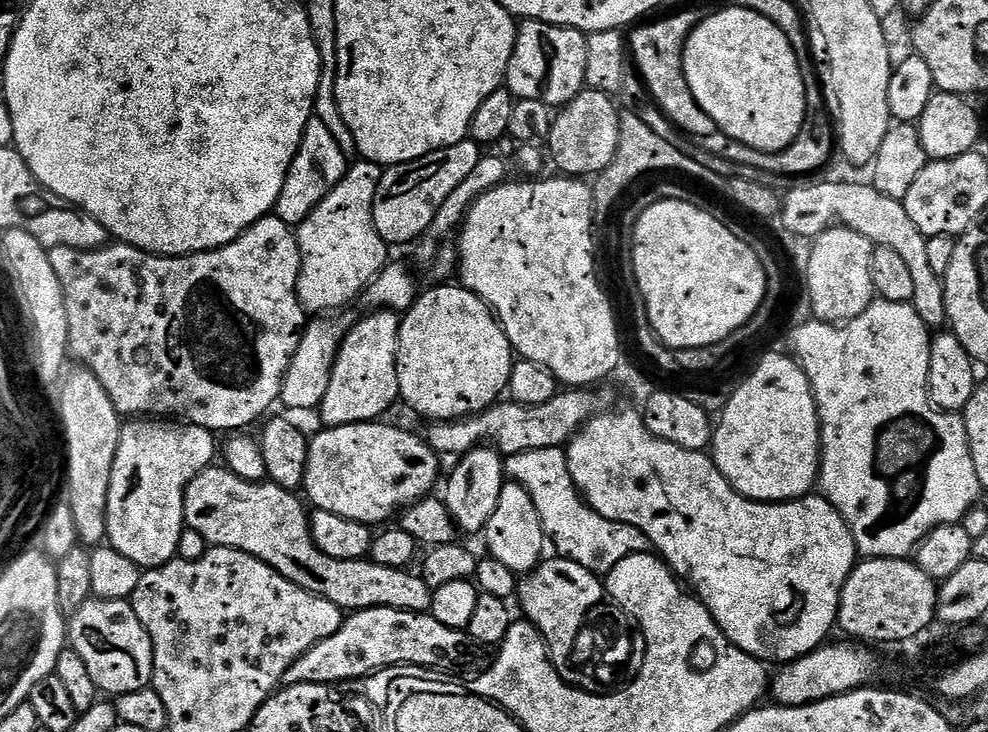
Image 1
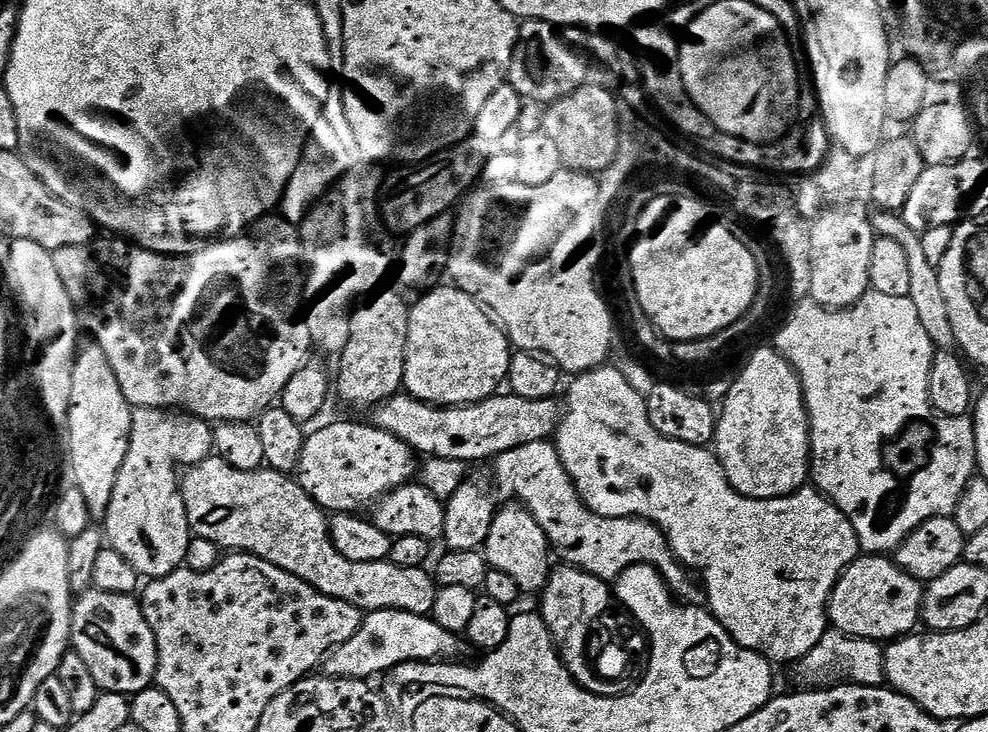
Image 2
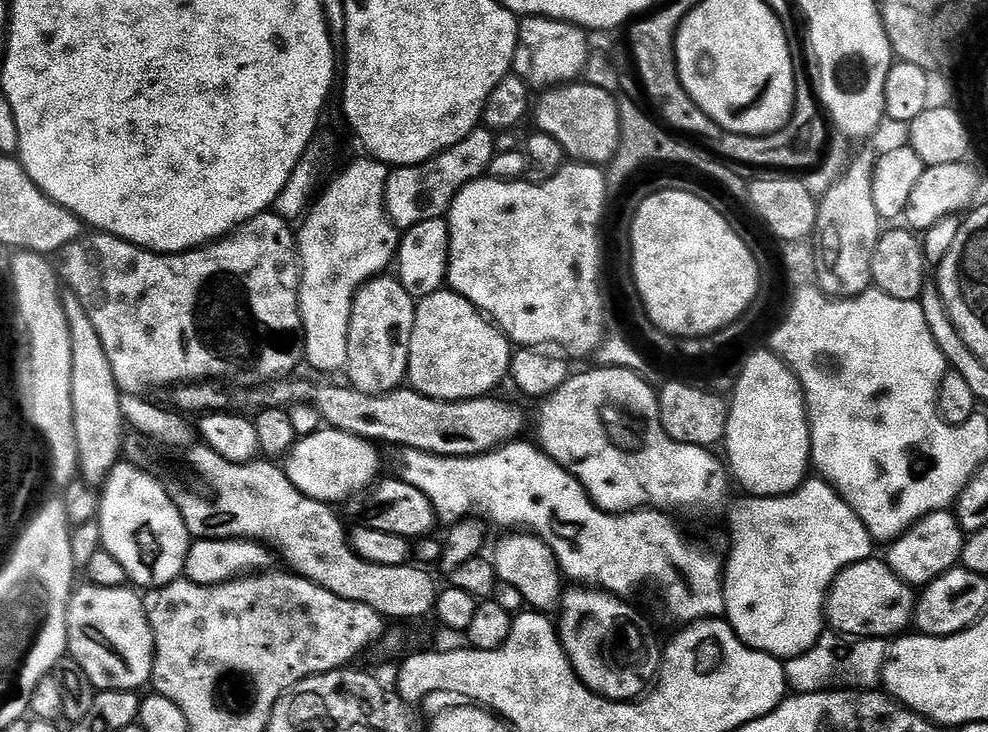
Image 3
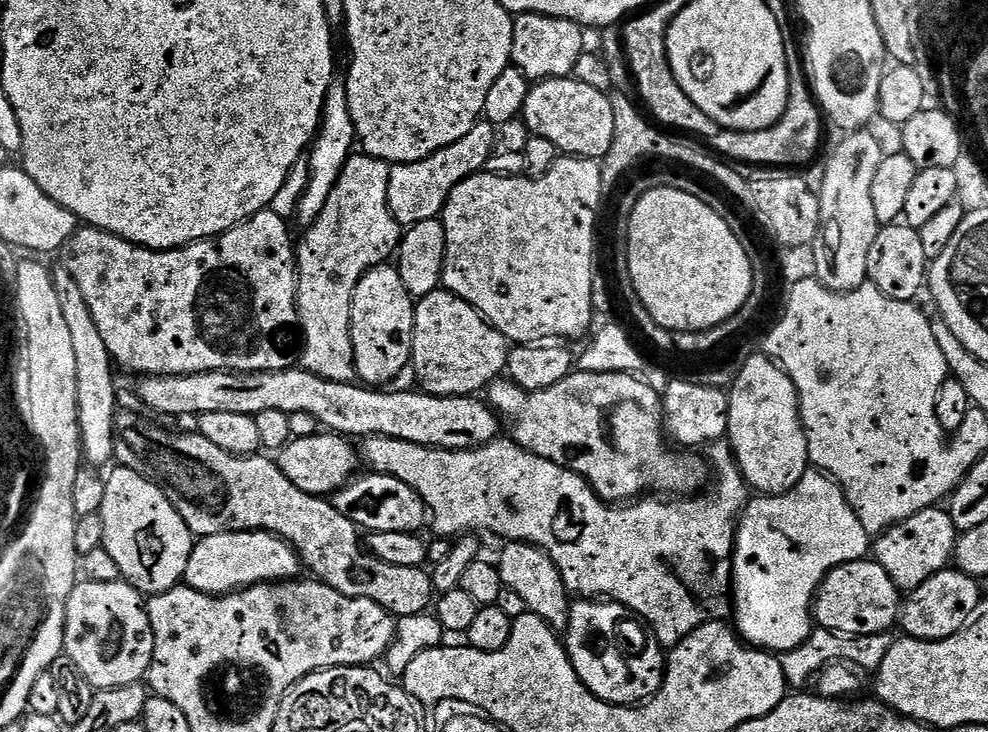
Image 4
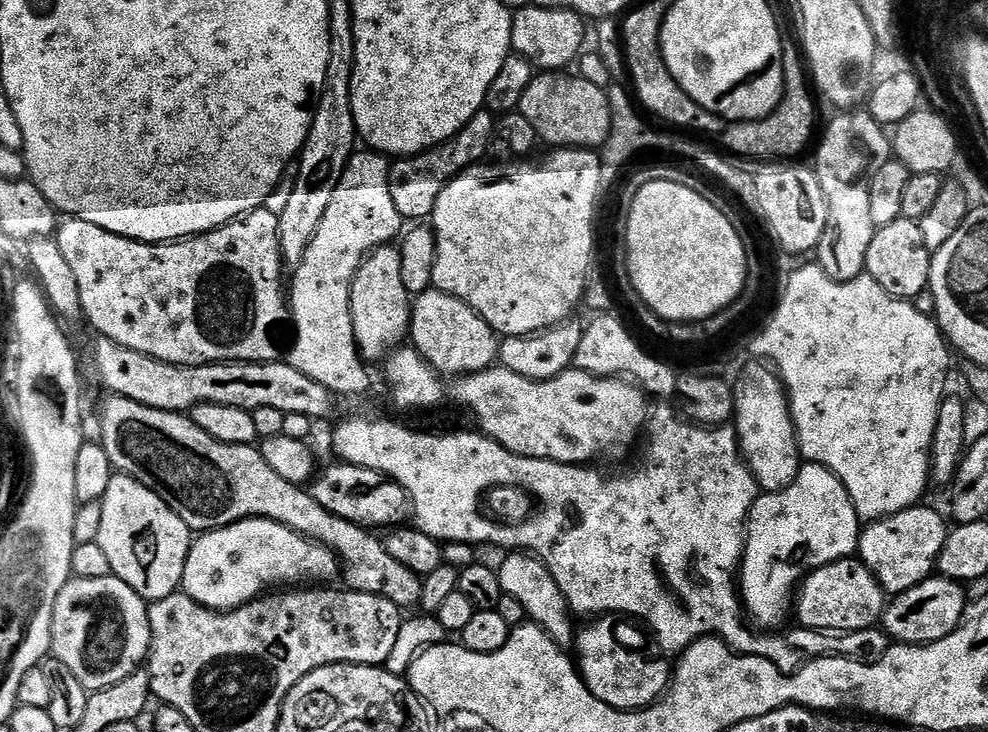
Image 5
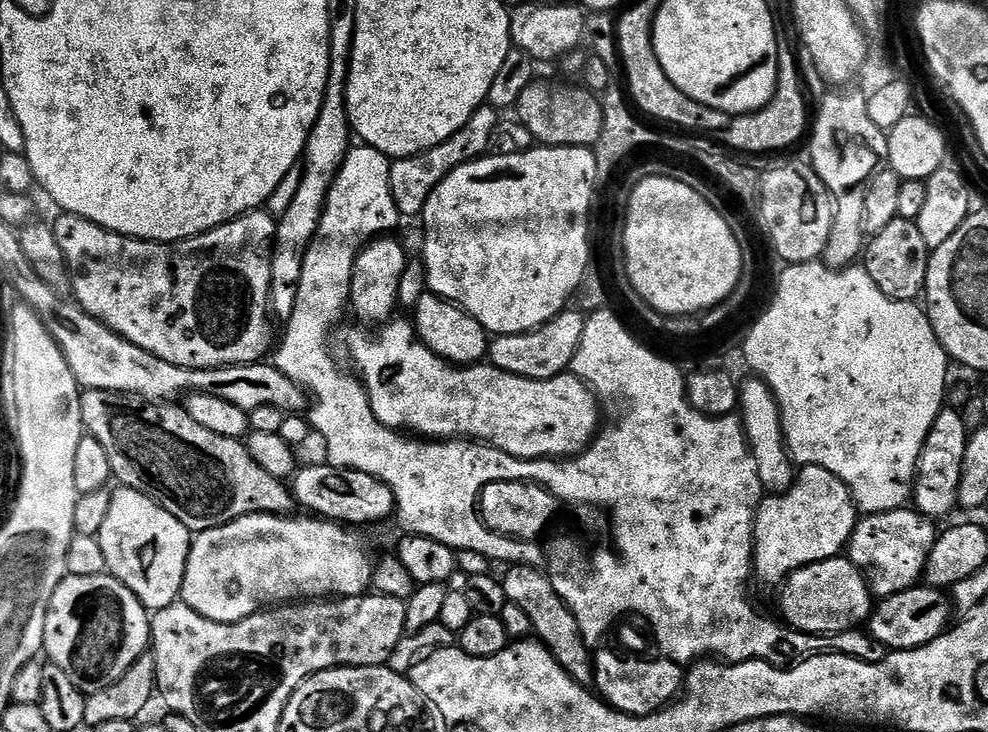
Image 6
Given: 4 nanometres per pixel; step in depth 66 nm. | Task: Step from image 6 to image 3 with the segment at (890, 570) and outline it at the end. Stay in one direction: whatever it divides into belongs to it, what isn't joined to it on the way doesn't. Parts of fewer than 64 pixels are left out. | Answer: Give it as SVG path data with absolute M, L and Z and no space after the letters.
M951 511L932 512L887 545L886 562L898 578L920 590L960 564L965 539L966 533Z

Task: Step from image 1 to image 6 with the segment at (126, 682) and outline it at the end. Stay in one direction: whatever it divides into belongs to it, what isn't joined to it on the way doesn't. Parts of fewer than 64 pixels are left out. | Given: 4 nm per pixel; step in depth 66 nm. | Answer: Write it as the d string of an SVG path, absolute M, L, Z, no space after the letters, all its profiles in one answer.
M105 574L94 578L65 576L50 598L50 610L46 610L46 630L44 631L43 655L58 670L66 670L72 681L85 694L101 692L106 686L118 682L138 658L149 651L152 639L150 612L130 589L115 577Z

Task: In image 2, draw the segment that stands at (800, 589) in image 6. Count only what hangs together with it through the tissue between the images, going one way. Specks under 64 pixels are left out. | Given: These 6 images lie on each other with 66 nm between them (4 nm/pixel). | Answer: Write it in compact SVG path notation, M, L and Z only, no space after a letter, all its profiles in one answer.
M861 554L857 556L856 560L850 565L842 575L840 581L834 586L832 597L828 600L828 618L831 627L837 632L846 634L847 636L857 636L858 638L866 638L867 640L875 640L877 642L891 642L901 639L909 634L917 631L916 624L921 623L921 608L924 604L925 585L919 580L915 580L910 574L903 572L896 564L895 559L889 558L884 554Z

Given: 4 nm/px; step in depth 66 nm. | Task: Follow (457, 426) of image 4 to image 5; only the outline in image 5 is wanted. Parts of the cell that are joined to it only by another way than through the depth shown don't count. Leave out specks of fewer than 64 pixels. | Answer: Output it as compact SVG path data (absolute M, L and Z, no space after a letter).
M103 338L95 341L96 349L92 356L96 359L96 372L100 380L109 389L109 393L125 396L142 406L150 406L154 410L166 410L181 414L191 413L199 404L217 404L218 406L238 406L247 412L257 412L262 406L270 406L273 410L302 414L313 422L320 422L336 412L337 397L332 395L326 386L314 382L314 378L306 378L302 370L294 370L287 362L270 364L249 364L247 362L225 362L223 364L167 364L161 360L150 358L141 352L118 346L112 340Z

